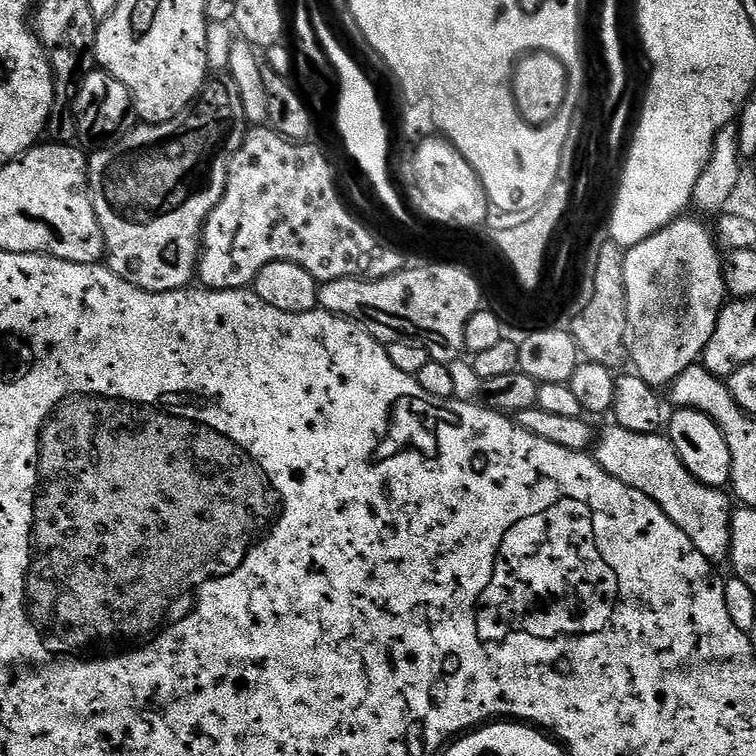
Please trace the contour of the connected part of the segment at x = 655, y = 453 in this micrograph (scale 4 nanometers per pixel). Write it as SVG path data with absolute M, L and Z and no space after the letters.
M609 426L601 436L599 433L595 441L594 459L600 463L602 470L606 470L606 474L646 494L646 498L650 498L668 515L670 522L674 522L674 526L678 526L678 530L682 530L682 534L686 534L686 538L694 542L696 549L712 565L720 566L720 563L728 560L733 501L727 491L704 485L692 476L680 461L679 454L667 435L643 436Z

